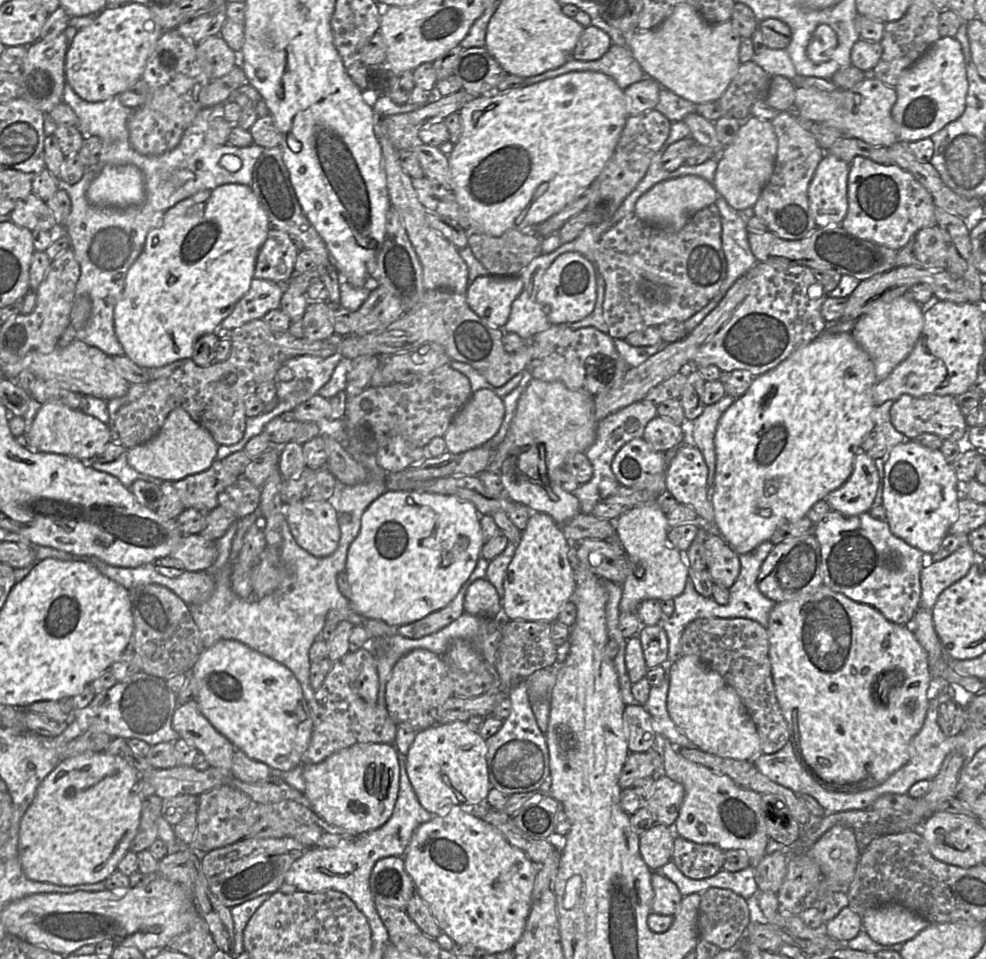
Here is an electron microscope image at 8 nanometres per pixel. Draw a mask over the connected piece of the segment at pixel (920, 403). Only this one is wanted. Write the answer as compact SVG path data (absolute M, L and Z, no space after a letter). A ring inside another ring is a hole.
M904 394L891 406L890 418L894 428L909 439L914 439L923 433L931 433L942 440L957 442L970 428L957 405L956 397L951 395L926 395L916 398Z

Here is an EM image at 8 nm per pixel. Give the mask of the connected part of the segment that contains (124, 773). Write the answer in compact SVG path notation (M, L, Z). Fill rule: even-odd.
M107 752L81 754L59 762L40 783L20 822L19 859L25 876L59 886L103 882L130 850L141 820L144 799L139 795L139 772L122 756Z

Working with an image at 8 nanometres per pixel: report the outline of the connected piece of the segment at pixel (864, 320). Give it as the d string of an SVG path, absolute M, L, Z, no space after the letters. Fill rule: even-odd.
M905 293L892 300L873 300L871 309L857 319L851 334L871 357L876 377L882 381L911 353L923 327L922 306Z

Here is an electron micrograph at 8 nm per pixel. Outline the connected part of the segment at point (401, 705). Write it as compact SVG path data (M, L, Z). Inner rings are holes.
M414 649L394 665L386 685L386 708L397 724L408 724L414 731L423 731L436 724L439 708L454 696L453 682L442 656L426 650Z

